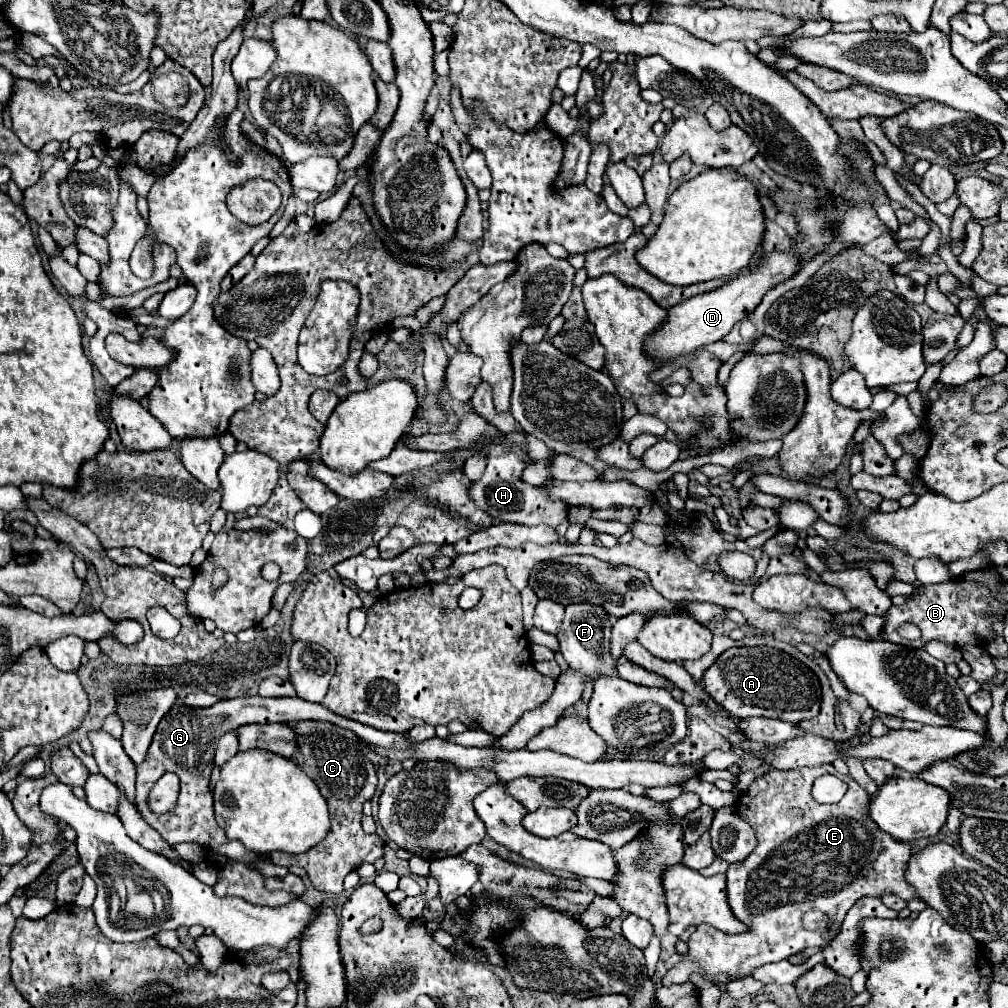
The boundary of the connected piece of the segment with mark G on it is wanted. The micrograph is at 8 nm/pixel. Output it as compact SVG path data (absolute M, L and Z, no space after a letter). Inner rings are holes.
M255 695L221 700L207 709L191 709L181 703L175 703L175 707L161 719L145 761L137 765L137 809L141 811L143 819L151 827L155 827L169 845L175 845L181 841L195 841L207 847L209 851L217 851L235 861L231 867L227 867L227 871L221 871L219 881L213 887L215 895L221 895L221 897L241 895L247 903L257 903L261 907L283 907L285 903L293 901L293 895L287 891L277 891L277 893L267 891L263 887L263 877L257 871L245 867L245 861L259 861L259 855L251 855L251 851L247 850L241 842L231 841L223 835L223 829L215 823L215 815L213 815L213 795L209 793L209 777L211 777L211 755L215 753L215 743L227 731L233 731L247 723L269 723L269 721L297 723L305 719L331 721L335 725L355 731L359 737L363 737L369 743L379 743L381 747L409 747L413 743L407 739L407 735L391 735L387 731L375 731L373 727L333 715L333 711L327 711L321 703L307 703L299 697L265 699ZM167 771L173 771L181 777L181 793L173 811L157 815L155 811L149 809L149 803L147 803L149 791L153 789L157 779Z

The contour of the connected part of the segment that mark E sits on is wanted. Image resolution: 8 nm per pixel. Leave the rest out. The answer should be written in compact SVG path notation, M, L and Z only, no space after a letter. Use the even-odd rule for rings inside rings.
M833 765L823 767L811 767L801 771L779 771L771 769L765 775L759 775L753 779L753 783L743 791L735 801L735 811L739 817L743 817L757 835L757 847L755 851L743 861L735 863L727 869L727 903L733 911L733 915L747 925L747 931L727 935L713 925L701 923L693 935L689 937L687 945L689 951L681 957L677 965L673 965L663 977L661 985L683 985L689 983L689 977L693 973L699 973L703 979L711 981L717 987L727 985L733 979L741 979L751 975L757 967L765 963L783 961L789 955L801 953L807 947L825 947L833 939L833 931L829 933L811 933L801 927L801 915L811 909L819 909L825 915L829 915L835 921L835 931L839 931L847 911L863 897L877 897L883 895L895 895L903 901L915 899L915 887L905 879L907 863L913 855L911 843L903 843L881 831L875 821L867 815L869 795L867 791L849 775L841 775ZM831 773L843 779L849 785L849 791L841 799L841 803L835 805L821 805L811 797L811 785L817 777ZM793 809L803 811L801 819L789 817Z

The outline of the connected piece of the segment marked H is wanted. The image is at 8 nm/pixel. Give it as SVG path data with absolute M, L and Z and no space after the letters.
M491 447L487 451L487 467L483 477L469 487L469 495L475 501L475 505L483 511L487 511L491 517L501 519L501 521L511 521L511 523L521 523L521 525L551 525L557 527L559 523L565 521L567 509L563 501L551 501L547 499L539 487L527 485L519 479L523 471L523 461L517 455L511 455L511 451L499 451L499 447Z

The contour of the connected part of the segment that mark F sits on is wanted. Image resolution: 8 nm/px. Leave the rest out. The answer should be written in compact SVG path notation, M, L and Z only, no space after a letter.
M577 603L577 605L565 607L565 619L563 619L563 627L559 629L557 639L569 667L575 669L585 679L583 695L581 695L583 703L591 701L597 679L617 675L617 661L611 657L611 647L609 647L611 625L613 625L613 619L605 615L603 607L595 607L591 603Z

